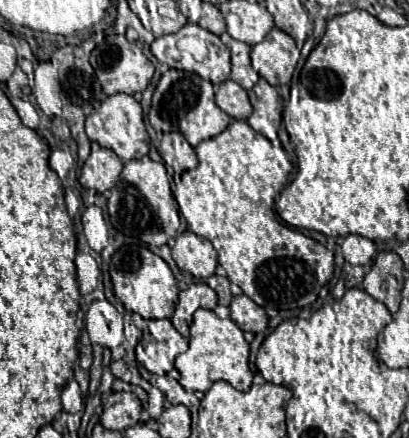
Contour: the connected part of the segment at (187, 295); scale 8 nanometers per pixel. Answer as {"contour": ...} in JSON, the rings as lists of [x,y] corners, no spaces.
{"contour":[[[195,283],[179,293],[179,303],[175,307],[175,313],[171,317],[173,327],[183,335],[189,337],[189,325],[191,317],[197,309],[215,309],[217,307],[217,295],[207,283]]]}

